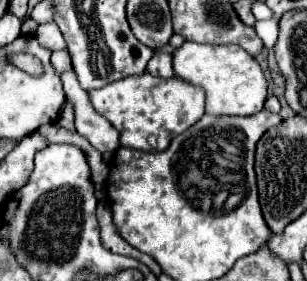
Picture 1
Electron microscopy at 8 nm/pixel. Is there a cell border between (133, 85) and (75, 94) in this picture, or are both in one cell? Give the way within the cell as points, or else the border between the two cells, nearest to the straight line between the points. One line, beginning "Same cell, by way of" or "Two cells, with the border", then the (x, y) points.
Two cells, with the border (88, 91), (91, 105), (96, 109), (96, 112), (104, 116), (120, 133), (121, 146)

